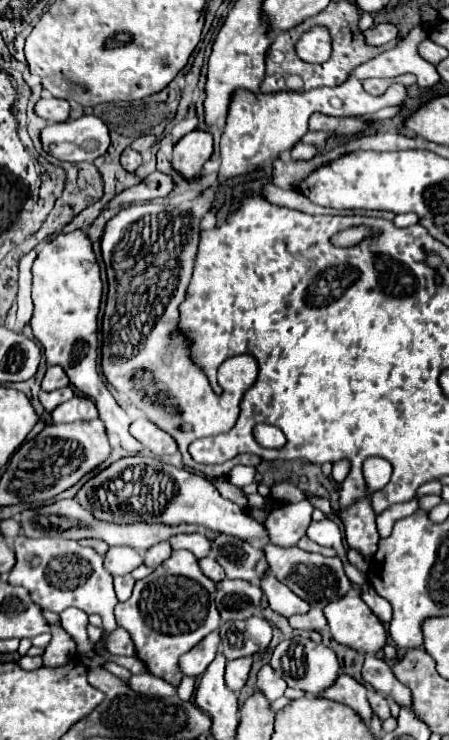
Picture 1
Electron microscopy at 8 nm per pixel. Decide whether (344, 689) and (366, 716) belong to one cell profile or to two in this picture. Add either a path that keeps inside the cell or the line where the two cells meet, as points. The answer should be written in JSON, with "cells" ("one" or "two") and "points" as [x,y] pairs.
{"cells":"one","points":[[356,704]]}

